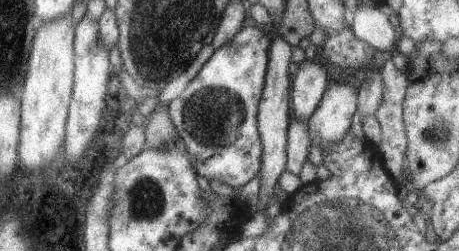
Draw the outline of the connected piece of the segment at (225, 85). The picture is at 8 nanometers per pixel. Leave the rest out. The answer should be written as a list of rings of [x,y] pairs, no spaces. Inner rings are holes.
[[[252,26],[242,27],[227,43],[221,44],[207,58],[177,97],[167,104],[167,111],[178,139],[189,153],[195,173],[207,181],[218,180],[232,188],[241,188],[257,176],[261,167],[261,144],[257,133],[257,107],[264,86],[271,33]]]

